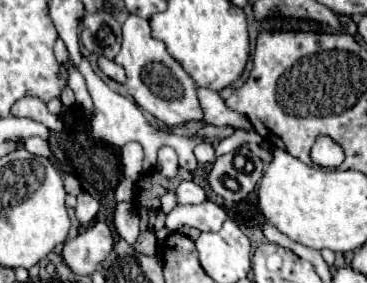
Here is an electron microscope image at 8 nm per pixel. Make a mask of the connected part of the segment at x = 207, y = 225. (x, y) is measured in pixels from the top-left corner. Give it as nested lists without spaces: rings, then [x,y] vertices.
[[[205,200],[195,206],[183,206],[183,204],[175,206],[167,214],[165,226],[171,228],[173,232],[179,230],[181,226],[193,226],[201,232],[217,232],[225,220],[227,220],[227,212],[221,206]]]

